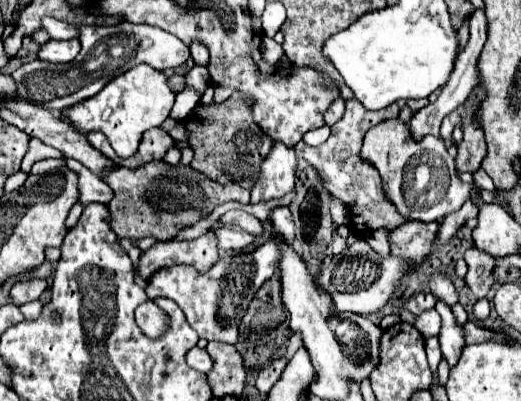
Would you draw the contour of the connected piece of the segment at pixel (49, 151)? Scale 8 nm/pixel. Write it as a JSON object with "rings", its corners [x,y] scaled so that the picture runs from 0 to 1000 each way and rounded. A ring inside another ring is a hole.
{"rings":[[[67,342],[56,352],[56,372],[52,372],[52,387],[44,392],[44,406],[40,406],[40,426],[44,431],[60,431],[60,416],[67,401],[75,397],[90,397],[90,392],[117,392],[117,382],[109,382],[102,367],[90,367],[83,362],[79,352],[71,352]]]}

